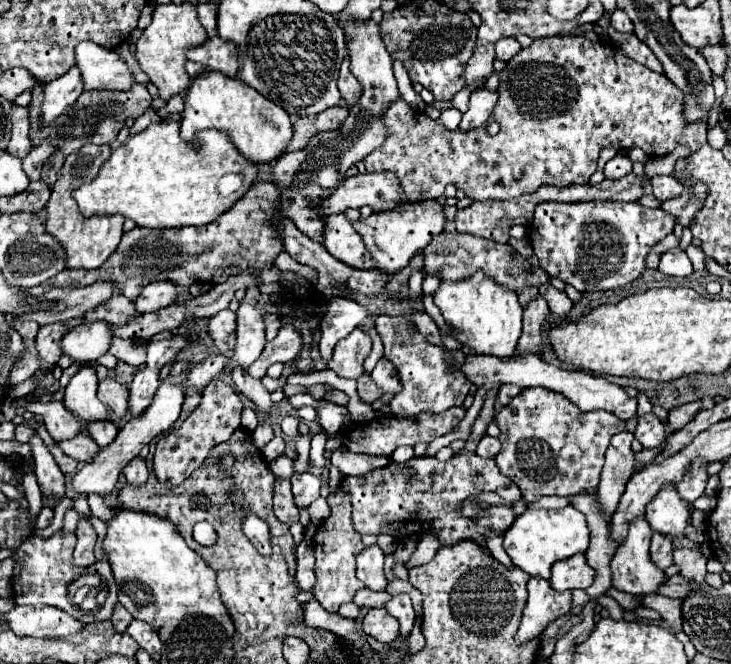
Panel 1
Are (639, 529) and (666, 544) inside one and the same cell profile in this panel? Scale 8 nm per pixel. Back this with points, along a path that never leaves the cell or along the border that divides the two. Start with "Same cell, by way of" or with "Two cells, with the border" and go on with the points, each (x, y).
Two cells, with the border (655, 532), (651, 538), (650, 557), (653, 561), (653, 564), (659, 570), (664, 570)

